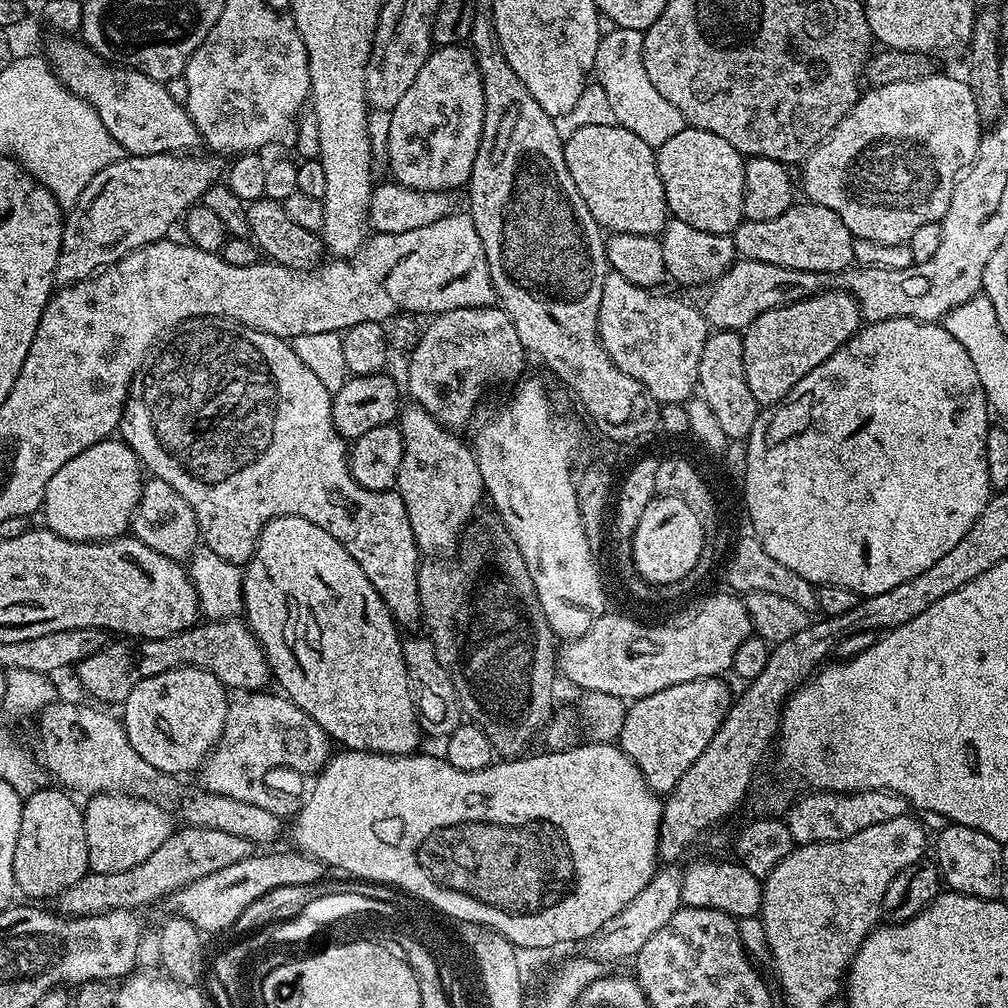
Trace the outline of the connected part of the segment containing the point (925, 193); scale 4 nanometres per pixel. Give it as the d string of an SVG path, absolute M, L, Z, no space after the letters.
M933 74L931 76L919 76L916 80L890 82L889 84L869 87L861 95L859 102L849 110L848 116L842 118L840 125L808 155L807 160L803 161L804 192L806 194L804 196L815 204L821 204L836 211L839 218L842 218L847 229L852 232L857 240L873 240L879 244L907 244L910 234L914 234L914 230L918 230L927 224L943 221L946 210L950 206L950 198L956 181L976 161L976 149L981 135L982 121L980 115L976 113L974 94L970 90L967 79L960 77L959 80L956 76Z

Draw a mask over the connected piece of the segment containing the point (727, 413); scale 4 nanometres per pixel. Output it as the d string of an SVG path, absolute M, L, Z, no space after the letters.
M716 330L708 335L706 346L702 346L696 382L699 395L706 402L706 406L714 410L714 418L718 418L718 423L722 425L722 434L726 434L732 442L747 441L762 408L756 403L754 394L750 394L750 386L746 386L744 341L739 331Z

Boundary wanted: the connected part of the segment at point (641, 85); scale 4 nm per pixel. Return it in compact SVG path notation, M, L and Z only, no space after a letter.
M612 28L601 35L593 68L596 82L604 88L617 123L651 145L660 147L687 127L680 110L655 90L641 56L643 33L629 28Z

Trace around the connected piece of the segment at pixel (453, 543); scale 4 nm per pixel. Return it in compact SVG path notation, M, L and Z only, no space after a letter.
M405 407L398 417L404 449L395 491L406 506L417 548L425 557L444 558L455 553L466 522L477 515L476 507L486 496L484 483L475 451L467 443L464 445L453 429L439 424L425 408L411 407Z

